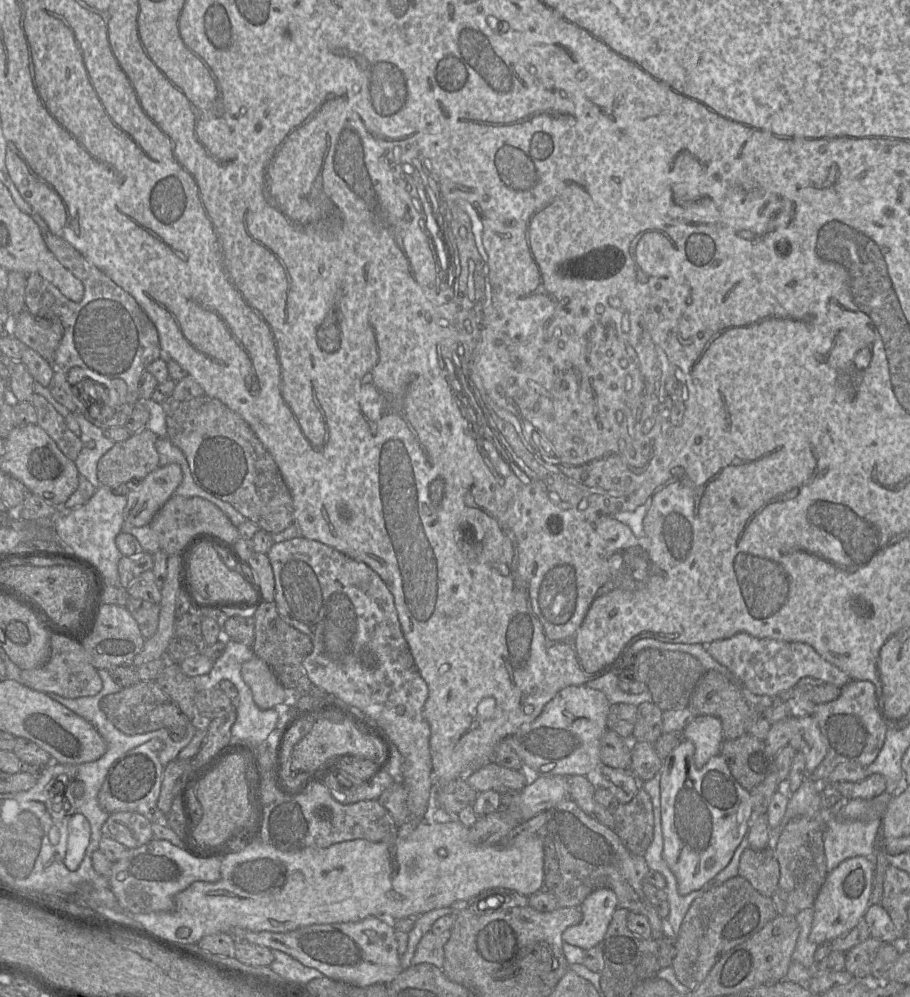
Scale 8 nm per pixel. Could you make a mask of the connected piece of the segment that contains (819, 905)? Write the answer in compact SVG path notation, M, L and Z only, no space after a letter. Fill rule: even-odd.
M864 856L848 858L828 873L814 901L814 919L809 940L816 944L831 942L854 928L864 917L870 905L873 863Z

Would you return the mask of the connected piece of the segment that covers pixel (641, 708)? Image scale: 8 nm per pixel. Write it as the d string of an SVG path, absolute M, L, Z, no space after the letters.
M652 701L638 705L632 741L655 744L662 734L662 713Z

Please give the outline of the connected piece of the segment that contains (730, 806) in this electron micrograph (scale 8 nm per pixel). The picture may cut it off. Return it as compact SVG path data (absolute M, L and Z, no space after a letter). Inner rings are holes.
M683 740L668 756L665 760L663 760L662 762L662 766L660 769L660 774L661 774L661 779L660 779L660 811L661 811L661 825L662 825L662 834L663 834L663 851L662 851L662 856L664 861L666 862L666 864L668 865L669 869L672 871L672 873L674 874L676 880L677 880L677 887L678 887L678 892L680 895L687 895L689 893L691 893L692 891L696 891L699 890L703 887L708 887L710 885L719 885L719 884L712 884L712 879L720 872L722 871L731 861L732 856L736 850L736 848L739 846L739 844L741 843L744 835L747 835L748 833L748 829L749 826L751 824L751 822L754 819L754 812L753 812L753 808L752 808L752 798L751 798L751 794L750 791L747 791L746 789L744 789L736 780L735 778L732 776L729 767L724 759L724 757L721 754L718 754L716 756L713 756L712 758L709 759L709 761L702 767L702 768L697 768L695 766L694 763L694 752L695 752L695 747L694 744L689 741L689 740ZM709 860L713 860L713 866L708 867L707 866L707 862Z

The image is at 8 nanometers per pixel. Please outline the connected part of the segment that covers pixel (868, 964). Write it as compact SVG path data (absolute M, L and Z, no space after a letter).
M870 936L864 942L851 948L846 952L844 969L857 980L870 981L872 964L882 943L881 940Z

